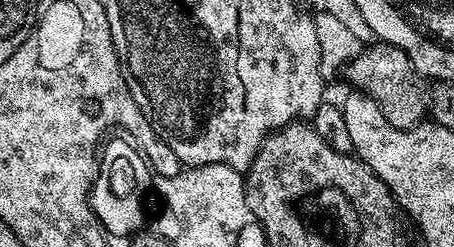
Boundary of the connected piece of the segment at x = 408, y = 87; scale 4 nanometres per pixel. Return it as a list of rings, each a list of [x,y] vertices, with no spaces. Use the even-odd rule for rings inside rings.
[[[373,42],[362,47],[348,66],[347,77],[363,96],[370,96],[383,110],[387,122],[396,128],[415,128],[426,119],[429,98],[427,80],[417,67],[395,46],[384,42]],[[370,47],[370,48],[369,48]]]

